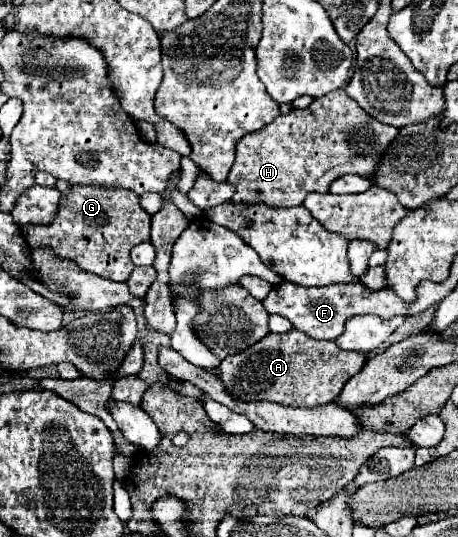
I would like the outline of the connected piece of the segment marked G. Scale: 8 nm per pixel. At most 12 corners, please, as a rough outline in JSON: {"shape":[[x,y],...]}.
{"shape":[[71,187],[51,225],[23,227],[83,271],[127,281],[149,241],[139,195]]}

